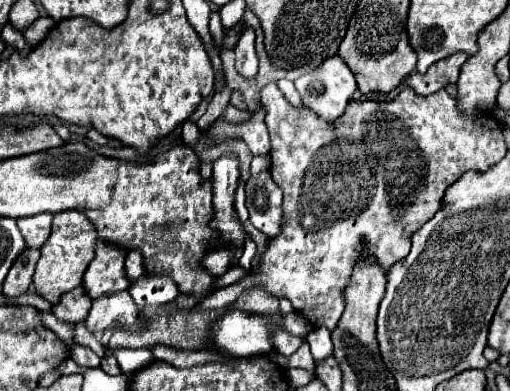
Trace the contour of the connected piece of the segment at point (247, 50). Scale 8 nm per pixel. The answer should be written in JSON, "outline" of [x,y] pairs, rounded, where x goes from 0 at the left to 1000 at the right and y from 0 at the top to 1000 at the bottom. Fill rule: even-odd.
{"outline":[[[478,74],[463,120],[463,176],[478,202],[498,202],[506,187],[506,146],[498,130],[498,79],[494,74]]]}

